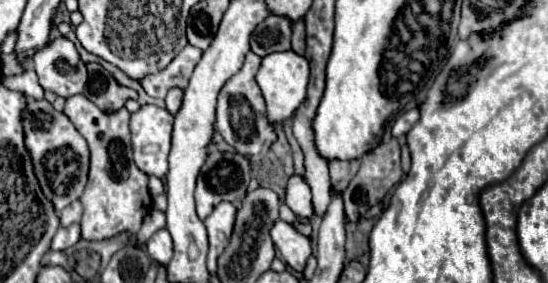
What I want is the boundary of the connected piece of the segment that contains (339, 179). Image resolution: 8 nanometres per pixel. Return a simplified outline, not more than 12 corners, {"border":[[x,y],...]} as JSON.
{"border":[[330,162],[330,182],[342,194],[358,172],[354,162]]}

